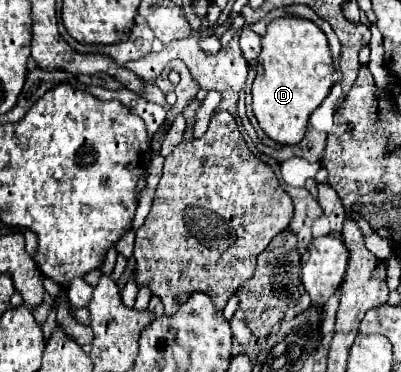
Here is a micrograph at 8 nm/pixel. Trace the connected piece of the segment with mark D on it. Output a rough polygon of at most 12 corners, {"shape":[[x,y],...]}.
{"shape":[[276,18],[252,84],[260,128],[298,144],[328,96],[326,34]]}

